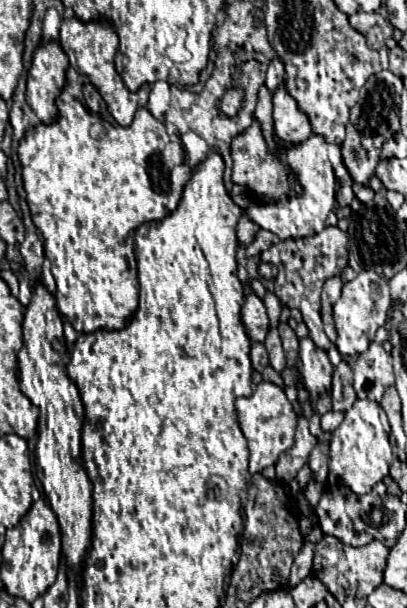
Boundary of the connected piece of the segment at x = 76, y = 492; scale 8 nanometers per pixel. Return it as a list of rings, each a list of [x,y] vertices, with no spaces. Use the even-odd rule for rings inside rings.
[[[37,282],[33,286],[33,296],[29,306],[25,308],[25,316],[23,316],[23,348],[17,354],[17,362],[19,362],[19,382],[21,382],[21,390],[23,394],[39,408],[39,426],[37,426],[37,434],[39,434],[39,442],[37,442],[37,450],[35,450],[35,464],[37,464],[37,478],[43,484],[43,490],[49,498],[49,504],[59,520],[61,526],[61,534],[63,534],[63,554],[67,556],[67,566],[69,568],[81,568],[83,558],[89,550],[91,544],[91,482],[87,478],[85,468],[79,462],[79,450],[81,450],[81,426],[83,426],[83,402],[79,396],[77,386],[71,382],[71,378],[67,378],[67,370],[63,364],[63,320],[61,314],[57,312],[57,304],[55,304],[55,296],[45,288],[43,282]]]

